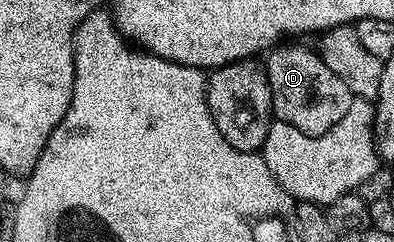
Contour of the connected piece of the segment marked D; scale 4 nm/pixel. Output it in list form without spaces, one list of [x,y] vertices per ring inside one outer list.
[[[277,45],[266,55],[266,70],[275,118],[282,123],[293,123],[307,135],[326,133],[335,123],[342,121],[342,117],[346,117],[346,109],[350,109],[354,98],[353,93],[346,81],[342,81],[342,77],[334,73],[334,69],[330,69],[330,65],[326,65],[326,61],[322,61],[322,57],[313,48],[311,51],[308,47],[284,46],[288,45]]]

